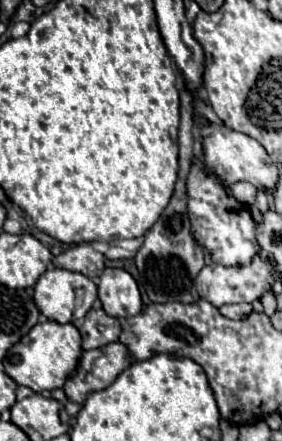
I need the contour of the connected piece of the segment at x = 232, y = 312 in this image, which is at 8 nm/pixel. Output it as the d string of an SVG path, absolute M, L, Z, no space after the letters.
M241 302L241 304L225 304L225 306L219 308L221 314L225 314L227 318L233 318L233 320L245 318L251 310L253 310L253 308L251 308L251 304L247 304L247 302Z

